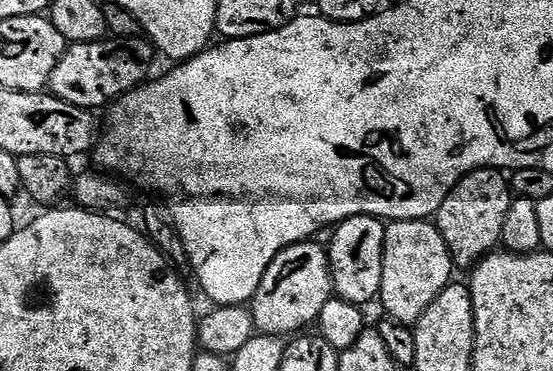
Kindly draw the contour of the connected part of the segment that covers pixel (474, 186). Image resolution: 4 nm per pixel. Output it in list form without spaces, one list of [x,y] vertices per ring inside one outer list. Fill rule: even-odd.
[[[473,171],[460,180],[459,185],[450,192],[446,201],[437,209],[434,226],[444,238],[445,245],[455,262],[475,264],[484,259],[501,242],[503,222],[511,209],[514,193],[499,171]]]

